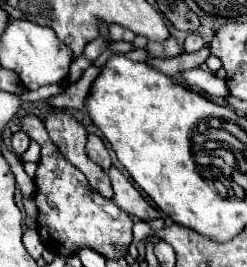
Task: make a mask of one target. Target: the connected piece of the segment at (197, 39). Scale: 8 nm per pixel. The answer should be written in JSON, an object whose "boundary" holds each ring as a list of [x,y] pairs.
{"boundary":[[[196,32],[188,34],[186,40],[184,40],[184,48],[186,48],[186,52],[196,52],[196,50],[200,50],[202,46],[204,46],[204,40],[202,40],[202,36],[196,34]]]}

